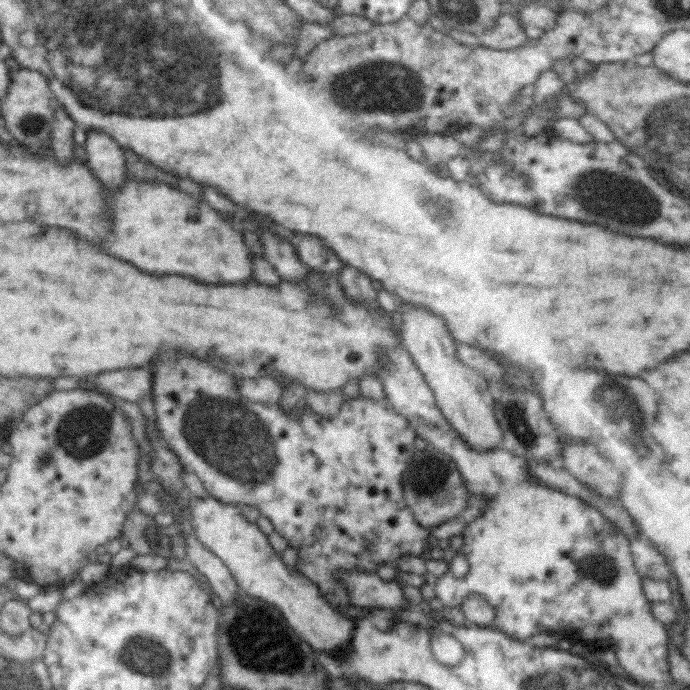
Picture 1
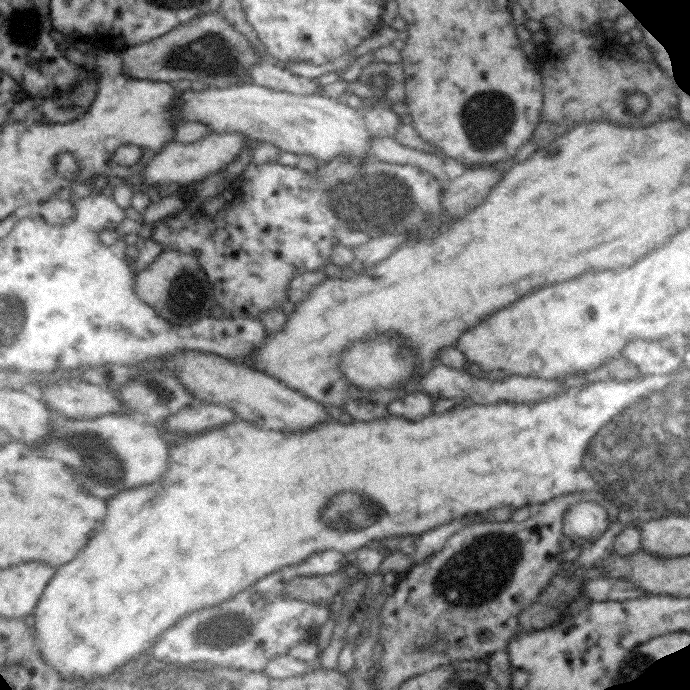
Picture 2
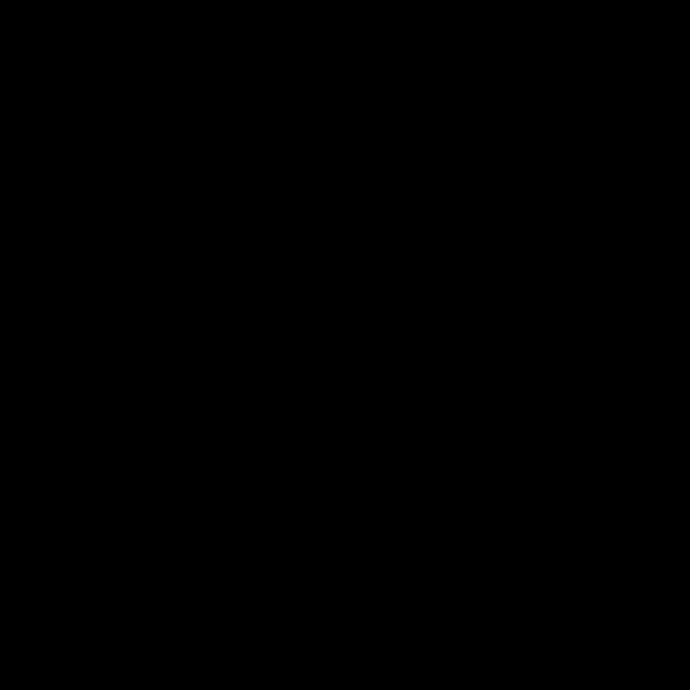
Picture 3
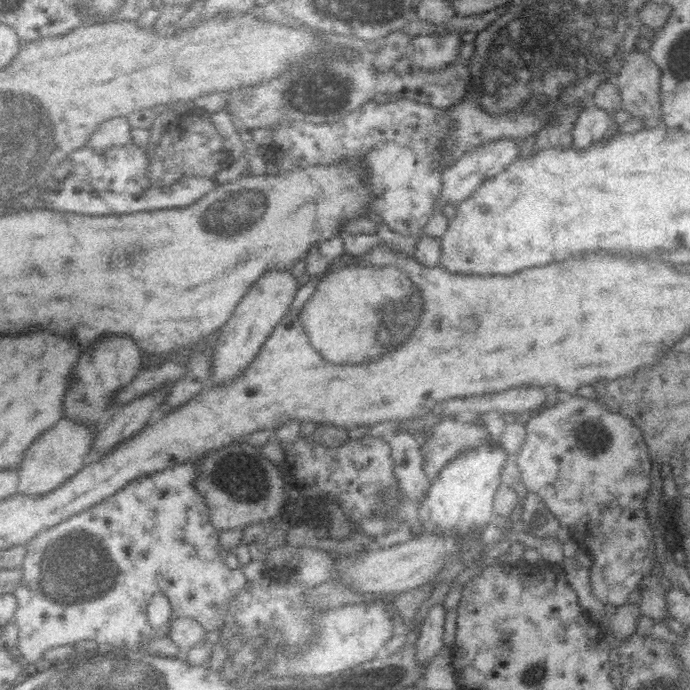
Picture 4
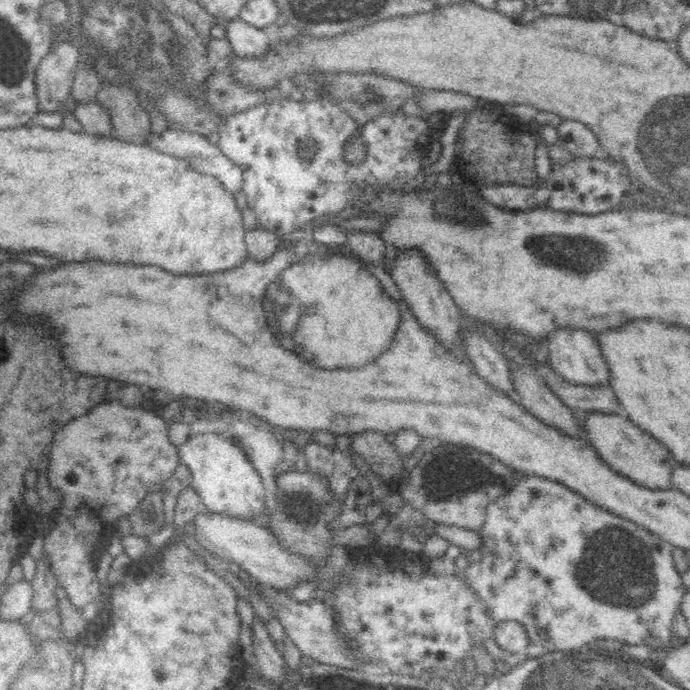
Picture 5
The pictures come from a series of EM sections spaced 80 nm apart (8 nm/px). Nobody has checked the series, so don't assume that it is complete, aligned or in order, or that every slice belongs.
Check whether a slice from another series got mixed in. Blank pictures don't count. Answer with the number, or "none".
none

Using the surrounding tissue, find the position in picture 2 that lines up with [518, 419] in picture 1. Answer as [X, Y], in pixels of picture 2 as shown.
[152, 389]

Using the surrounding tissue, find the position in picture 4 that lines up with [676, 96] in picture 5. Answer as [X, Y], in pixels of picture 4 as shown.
[13, 96]

